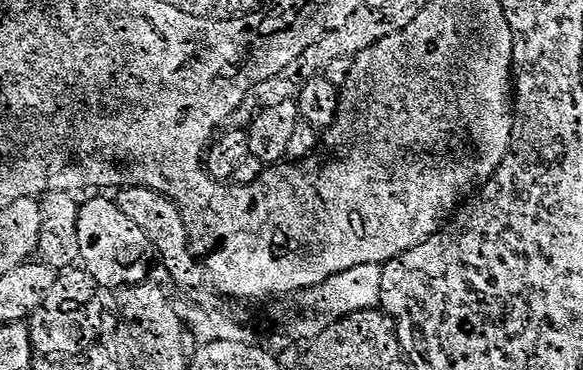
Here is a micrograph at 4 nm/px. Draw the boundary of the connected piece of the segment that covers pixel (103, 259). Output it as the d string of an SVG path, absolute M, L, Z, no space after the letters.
M96 191L77 204L78 257L81 262L84 260L83 268L91 273L100 286L119 287L125 282L136 282L149 276L151 269L148 268L153 268L154 262L144 237L134 227L134 223L122 215L119 204L108 197L111 196Z

